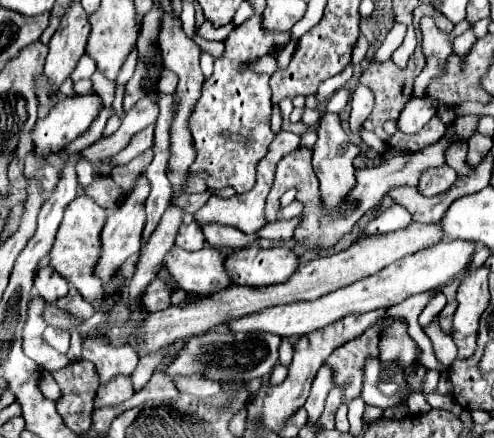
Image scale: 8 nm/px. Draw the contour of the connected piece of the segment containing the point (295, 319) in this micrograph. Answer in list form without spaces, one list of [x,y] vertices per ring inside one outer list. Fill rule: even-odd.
[[[440,241],[426,251],[416,251],[414,255],[408,255],[404,259],[398,259],[396,263],[384,267],[382,271],[360,279],[358,283],[352,283],[348,287],[336,289],[330,295],[324,295],[314,301],[296,301],[296,303],[286,303],[286,305],[276,305],[276,307],[266,307],[264,311],[254,311],[252,315],[242,315],[236,319],[228,319],[224,325],[230,331],[266,331],[274,333],[280,337],[292,337],[292,335],[308,335],[312,331],[318,331],[344,315],[358,315],[374,309],[386,309],[392,307],[410,295],[424,293],[430,289],[436,289],[438,285],[448,283],[456,275],[460,275],[472,261],[472,255],[476,251],[476,245],[472,241]]]

